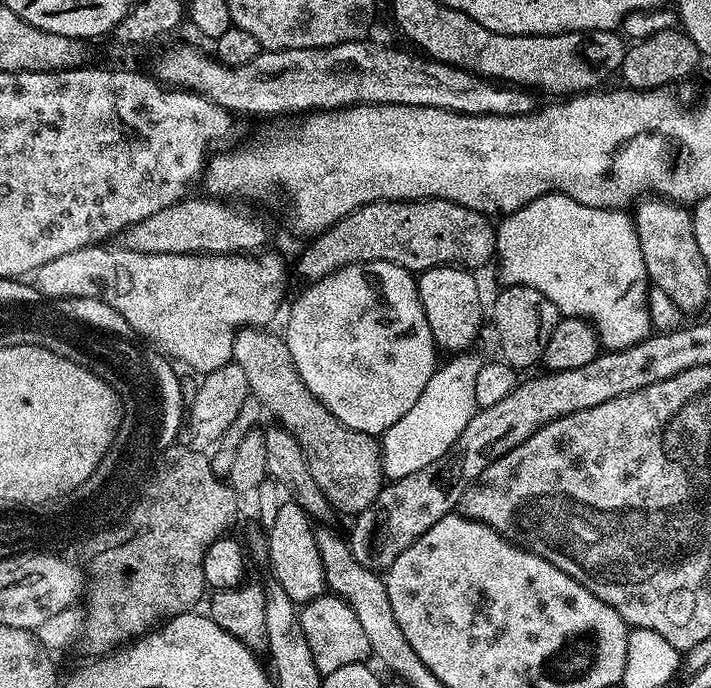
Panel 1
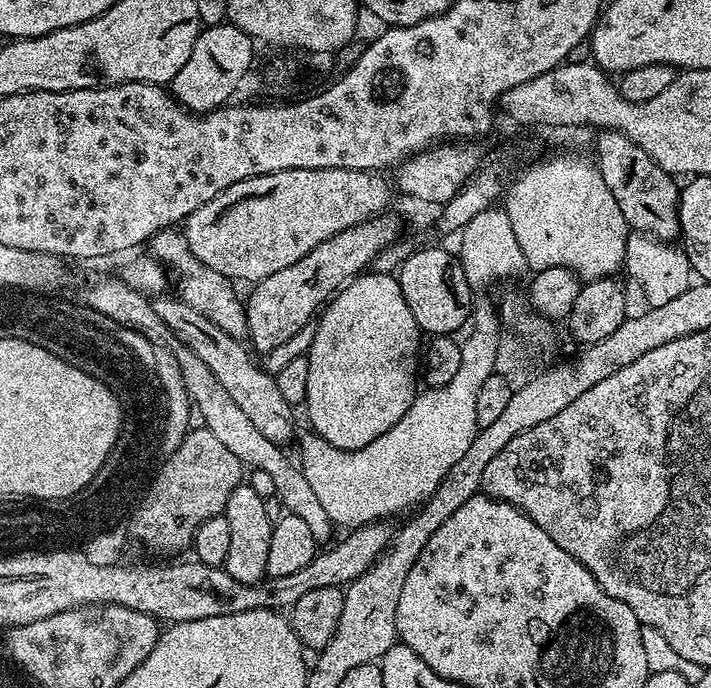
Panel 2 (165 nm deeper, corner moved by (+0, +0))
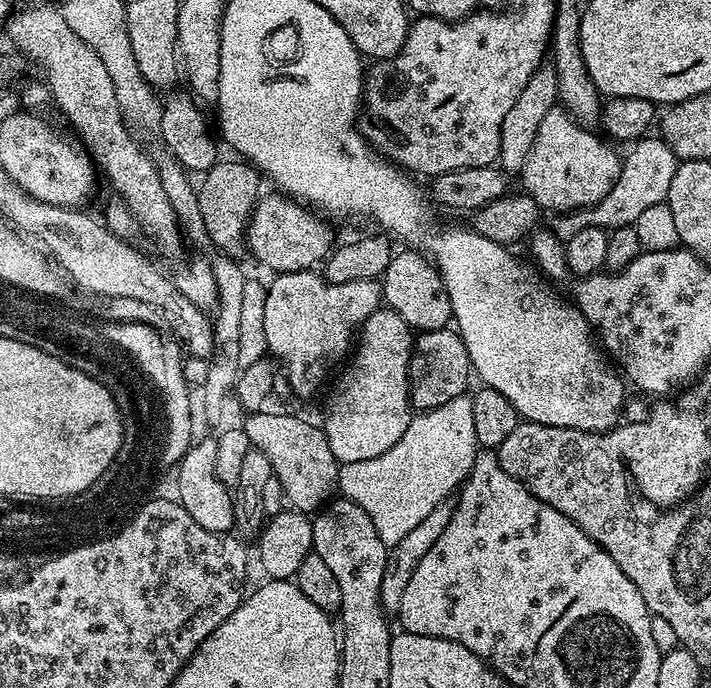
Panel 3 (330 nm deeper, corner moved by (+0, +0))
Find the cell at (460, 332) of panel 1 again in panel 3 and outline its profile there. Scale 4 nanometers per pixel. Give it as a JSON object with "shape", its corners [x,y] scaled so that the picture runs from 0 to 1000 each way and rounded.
{"shape":[[[584,363],[567,365],[558,365],[553,371],[547,385],[543,387],[537,397],[539,440],[560,456],[565,456],[568,467],[586,484],[632,475],[637,469],[636,440],[633,439],[633,427],[627,427],[627,416],[622,410],[619,395],[615,394],[612,384],[596,368]]]}

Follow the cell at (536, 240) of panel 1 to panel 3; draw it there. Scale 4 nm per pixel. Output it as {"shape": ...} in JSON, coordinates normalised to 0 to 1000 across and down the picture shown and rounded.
{"shape":[[[781,154],[768,166],[734,249],[736,278],[748,285],[761,304],[778,302],[782,308],[799,308],[803,302],[827,302],[831,297],[842,298],[858,282],[871,259],[875,233],[871,225],[866,228],[865,218],[859,215],[862,211],[854,202],[842,203],[838,195],[834,188],[823,186],[806,169],[800,169],[792,156]]]}

